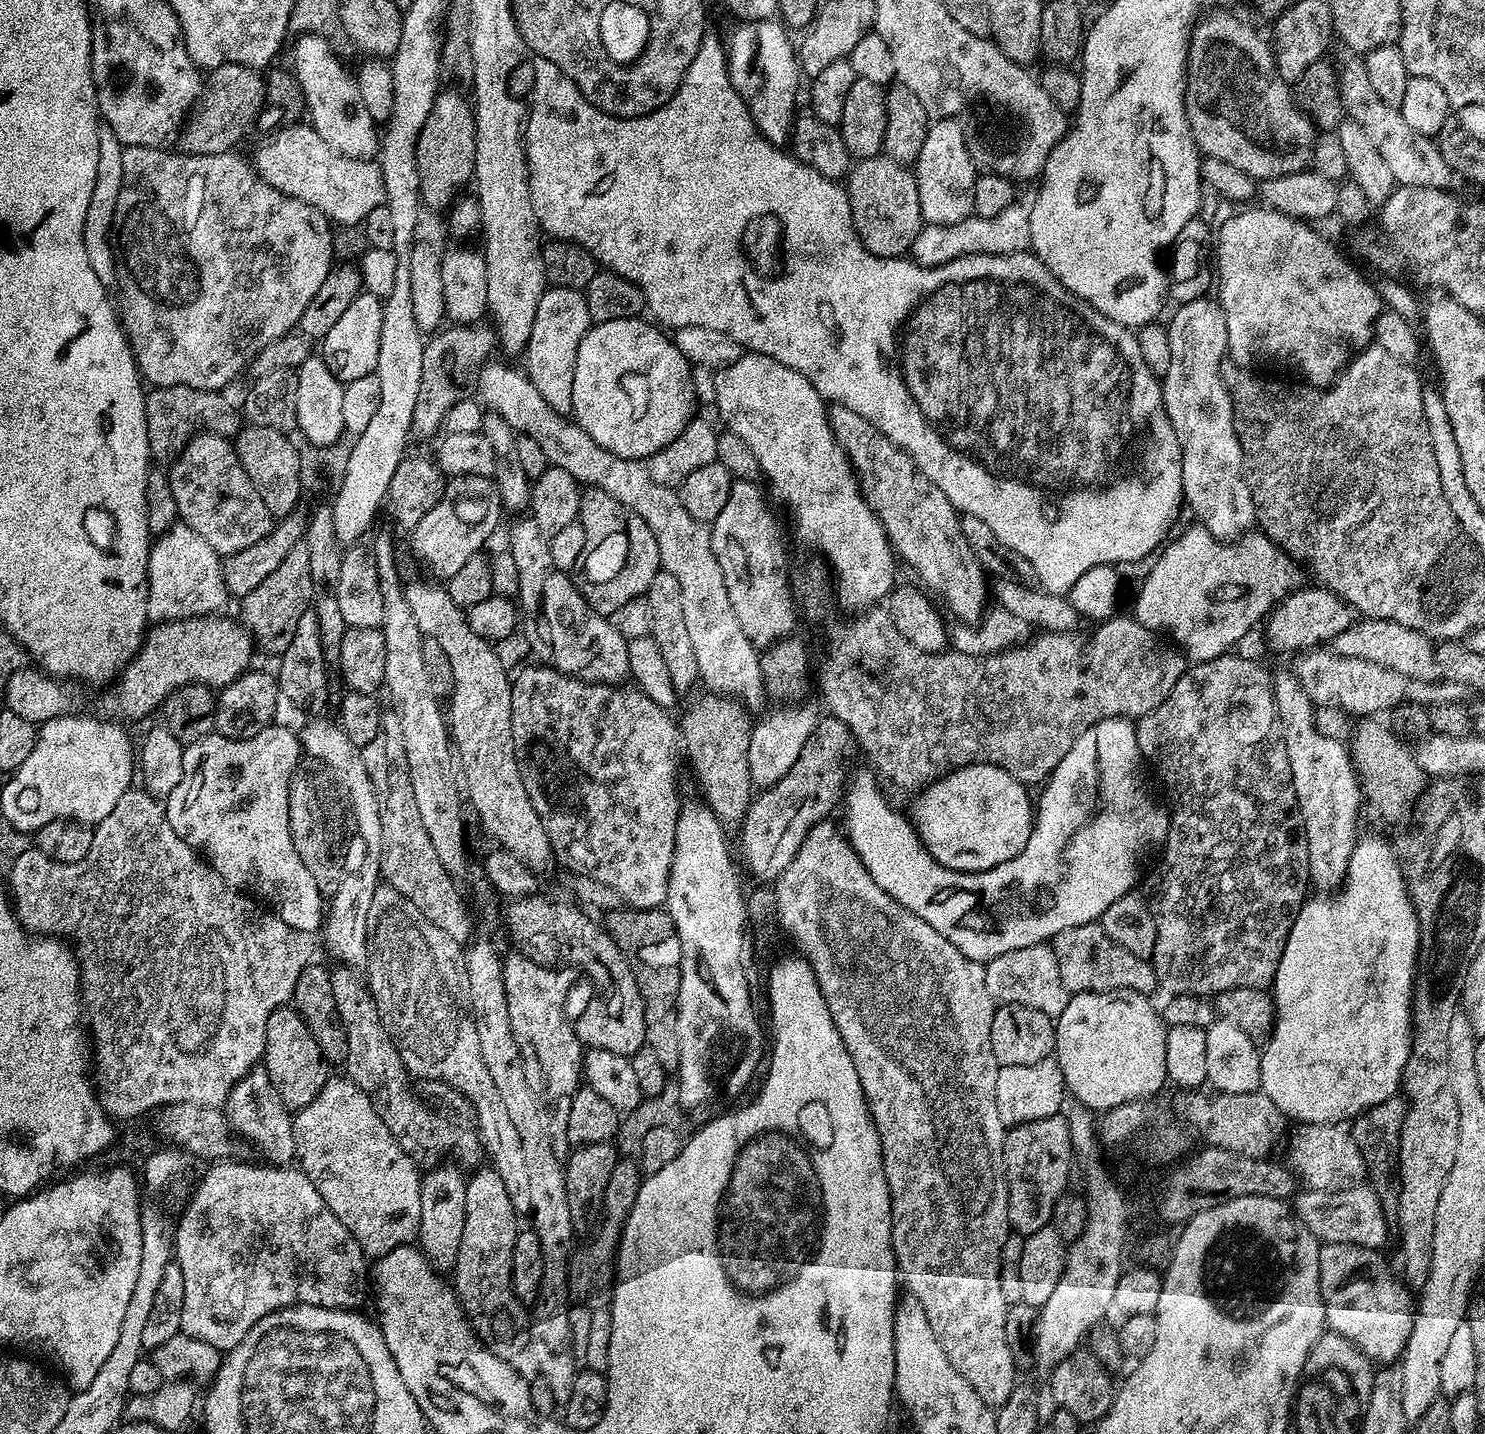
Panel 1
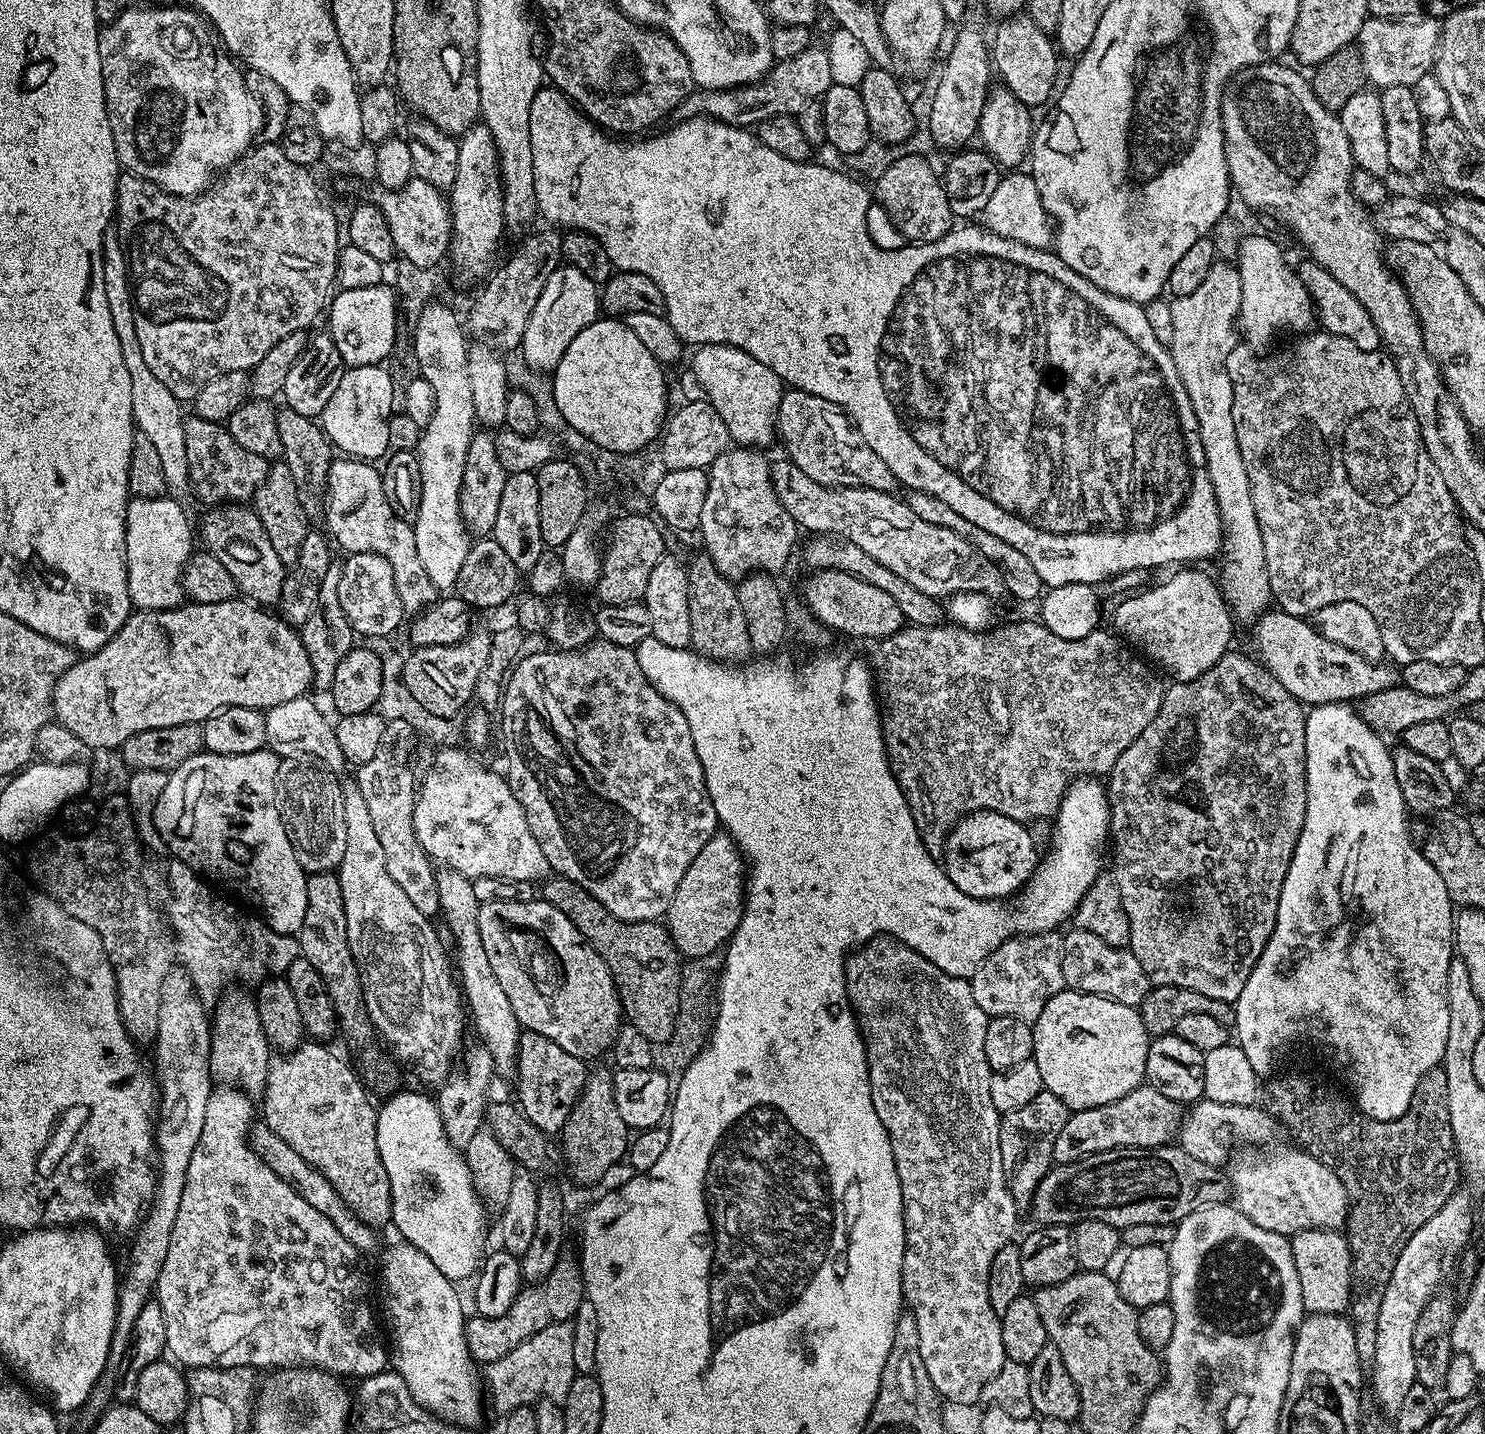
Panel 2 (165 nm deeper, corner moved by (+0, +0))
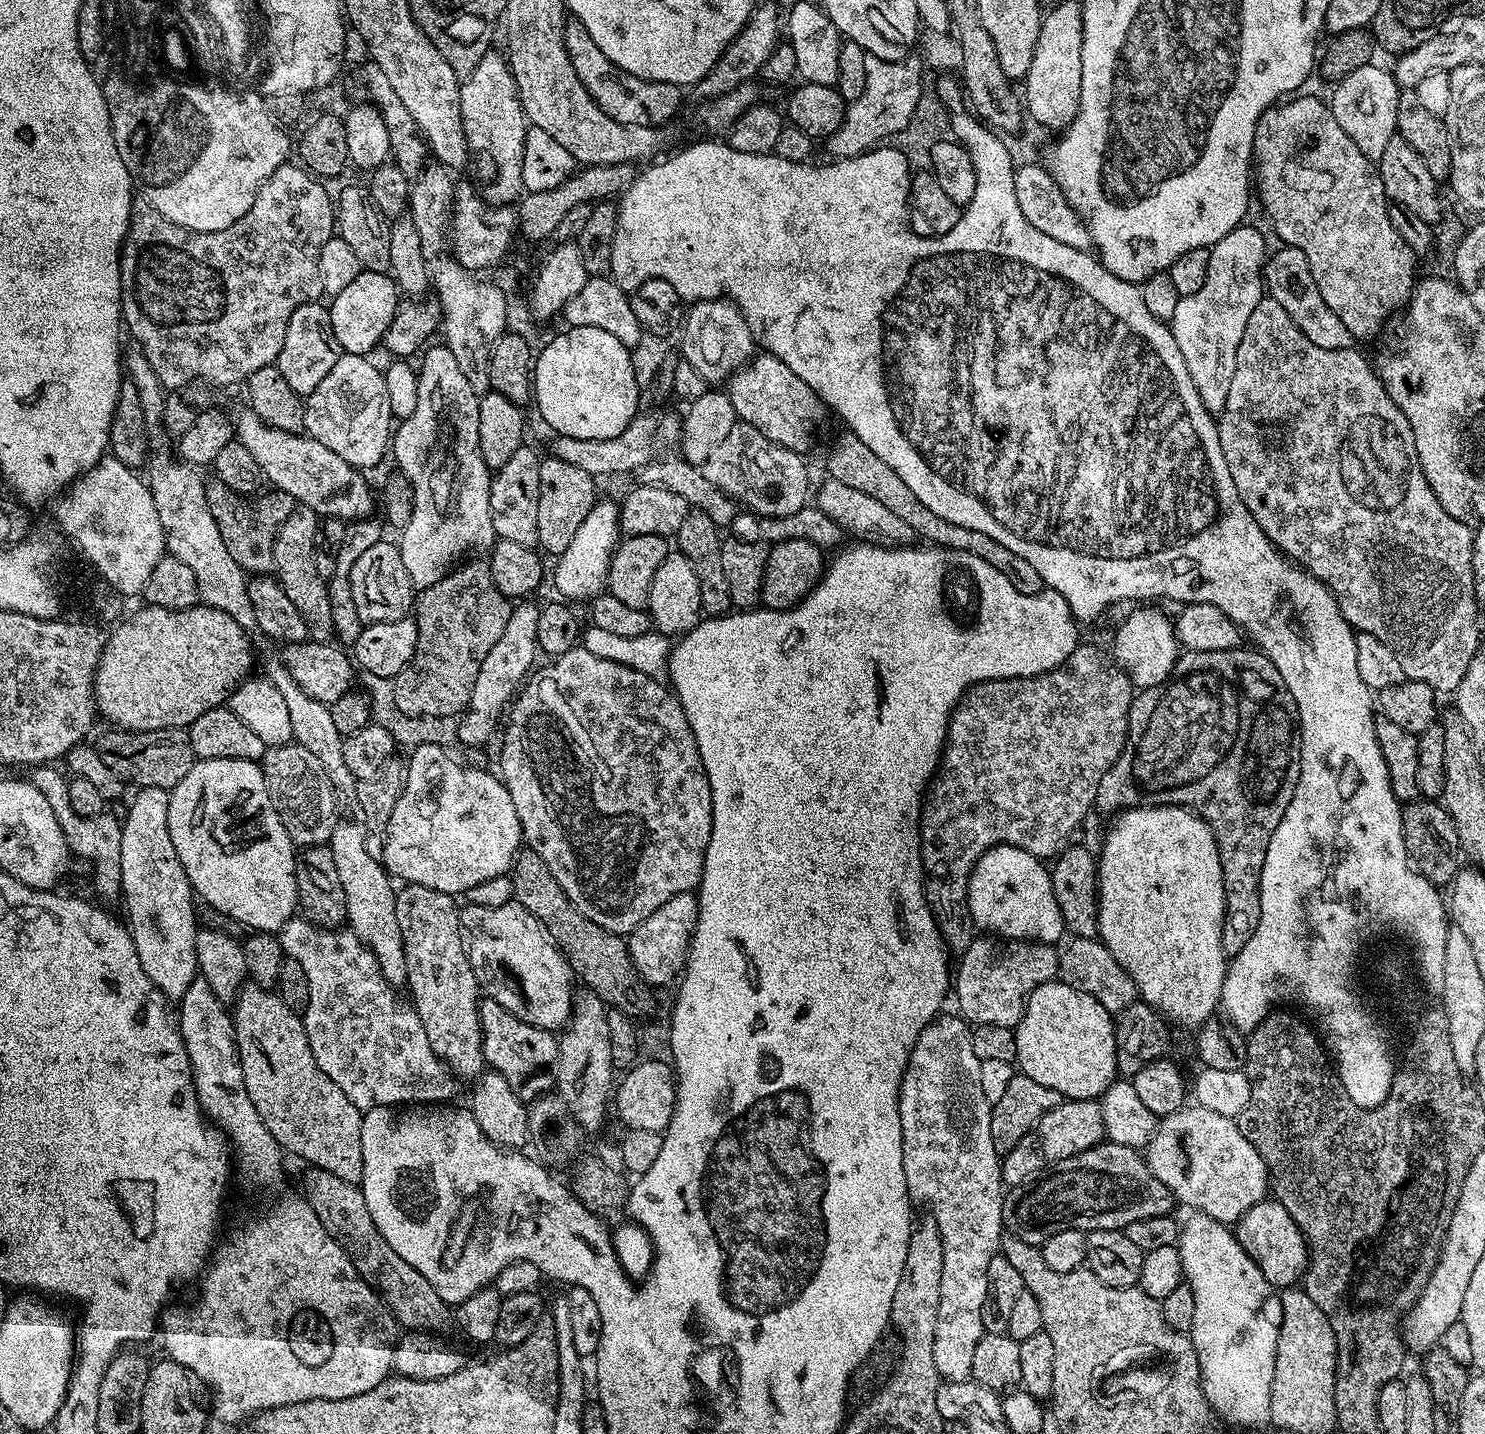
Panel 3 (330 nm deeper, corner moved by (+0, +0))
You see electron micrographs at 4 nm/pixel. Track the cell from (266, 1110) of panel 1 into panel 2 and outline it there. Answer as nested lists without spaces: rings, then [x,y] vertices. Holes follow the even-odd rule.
[[[225,991],[215,1005],[216,1013],[210,1016],[212,1045],[210,1046],[210,1070],[213,1081],[229,1088],[239,1088],[253,1098],[263,1097],[268,1081],[270,1045],[258,1018],[255,999],[244,992]]]

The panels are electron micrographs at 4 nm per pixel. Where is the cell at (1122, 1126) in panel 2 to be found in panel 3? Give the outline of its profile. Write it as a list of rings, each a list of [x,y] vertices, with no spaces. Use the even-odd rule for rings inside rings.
[[[1065,1099],[1057,1108],[1047,1112],[1003,1157],[1004,1183],[1008,1186],[1023,1186],[1029,1180],[1036,1179],[1049,1166],[1090,1150],[1104,1139],[1104,1123],[1099,1103],[1096,1100]]]

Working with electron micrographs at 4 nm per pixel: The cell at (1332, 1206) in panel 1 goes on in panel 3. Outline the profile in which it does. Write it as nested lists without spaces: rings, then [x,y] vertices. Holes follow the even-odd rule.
[[[1185,1106],[1163,1117],[1152,1140],[1146,1145],[1148,1169],[1173,1197],[1177,1196],[1193,1213],[1214,1218],[1220,1224],[1235,1225],[1270,1192],[1270,1169],[1258,1150],[1242,1134],[1233,1117],[1214,1114],[1199,1106]]]

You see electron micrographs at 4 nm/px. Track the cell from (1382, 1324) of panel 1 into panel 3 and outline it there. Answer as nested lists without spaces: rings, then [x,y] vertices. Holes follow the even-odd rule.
[[[1275,1198],[1259,1200],[1239,1220],[1234,1231],[1236,1239],[1256,1259],[1256,1264],[1273,1288],[1283,1290],[1301,1283],[1304,1273],[1308,1270],[1310,1259],[1308,1241],[1294,1222],[1294,1218],[1286,1210],[1286,1206],[1282,1206]]]

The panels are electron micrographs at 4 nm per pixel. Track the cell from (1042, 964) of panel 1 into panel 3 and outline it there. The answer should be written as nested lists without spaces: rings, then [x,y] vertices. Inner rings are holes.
[[[980,934],[959,957],[960,969],[954,972],[954,996],[959,1015],[969,1025],[989,1024],[1015,1029],[1020,1023],[1024,1007],[1038,986],[1053,983],[1060,971],[1060,952],[1053,945],[1038,944],[1035,940],[1005,940],[995,934]]]

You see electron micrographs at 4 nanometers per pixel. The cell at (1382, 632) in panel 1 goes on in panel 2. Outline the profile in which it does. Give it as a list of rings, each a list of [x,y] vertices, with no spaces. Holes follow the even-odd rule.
[[[1269,610],[1255,621],[1255,628],[1255,655],[1260,663],[1305,706],[1359,702],[1368,695],[1401,683],[1399,667],[1367,660],[1362,654],[1354,654],[1354,650],[1346,650],[1346,646],[1338,646],[1338,642],[1330,642],[1330,638],[1322,638],[1319,630],[1303,616]]]

